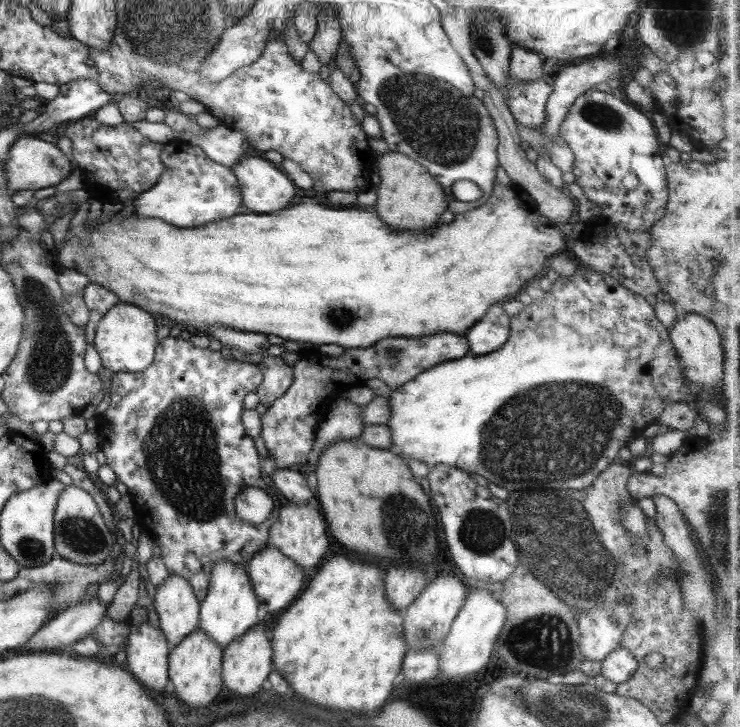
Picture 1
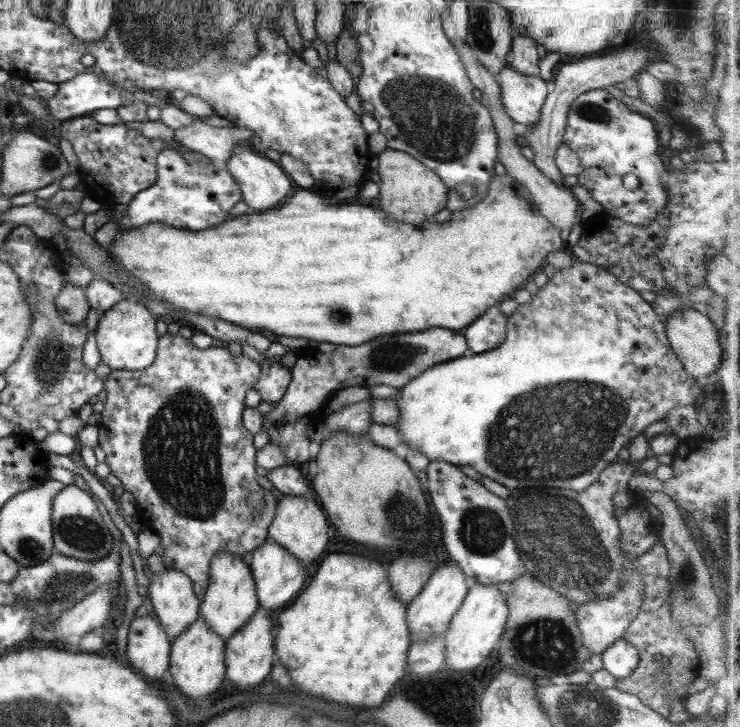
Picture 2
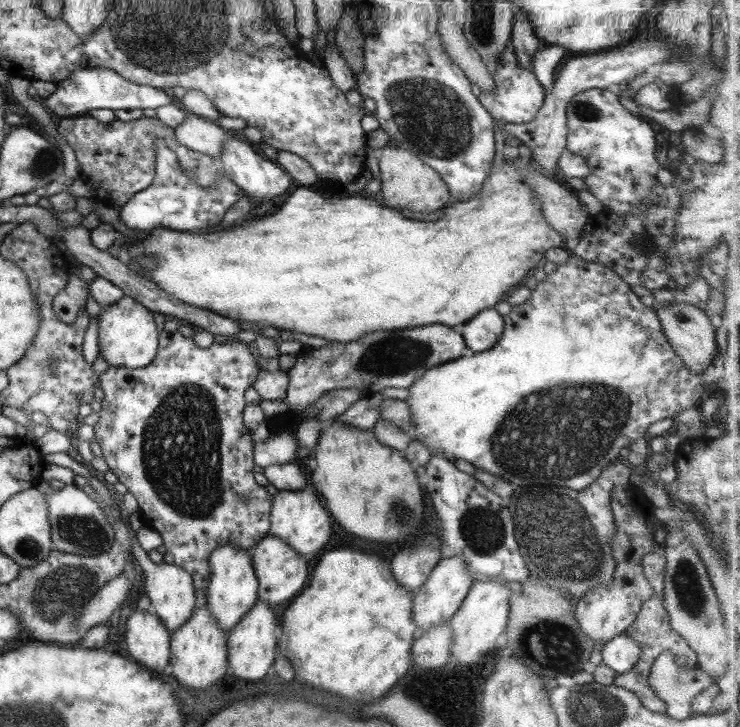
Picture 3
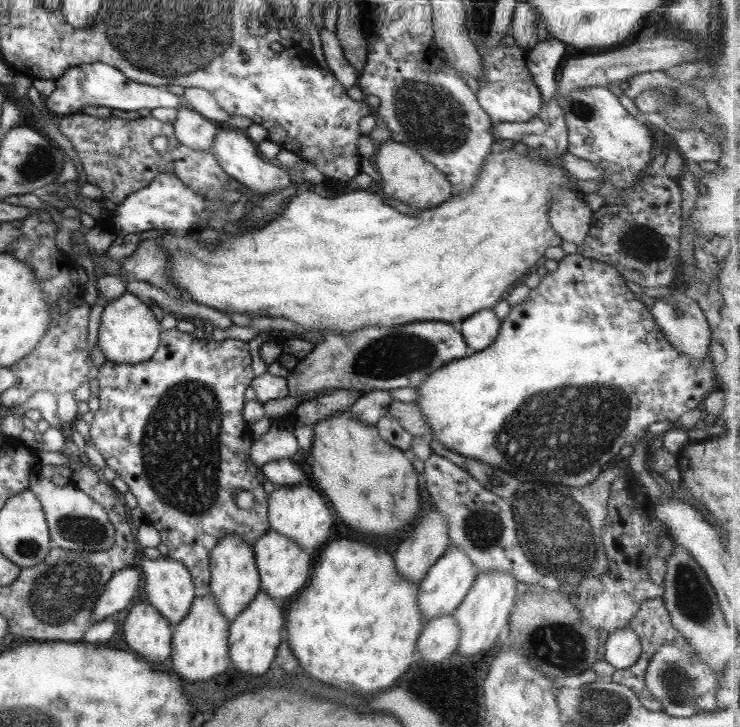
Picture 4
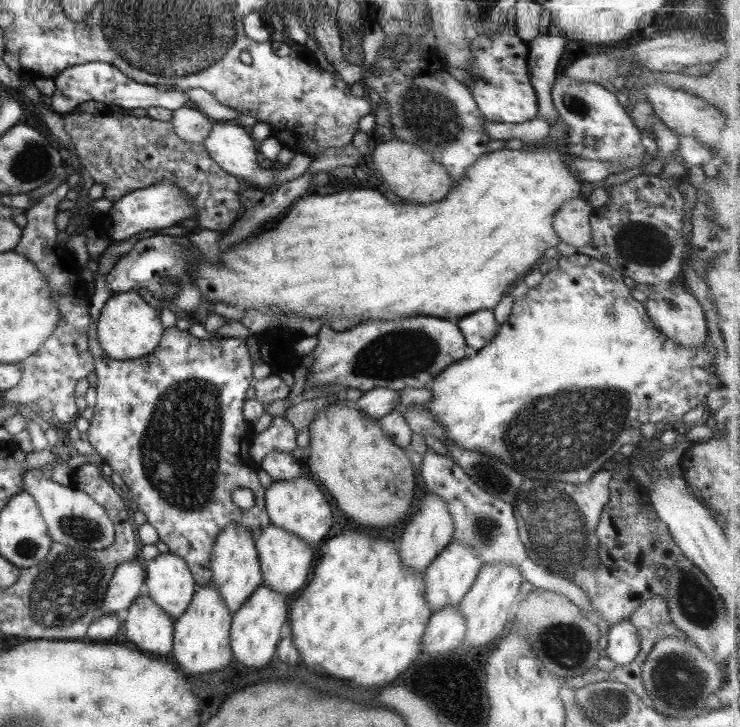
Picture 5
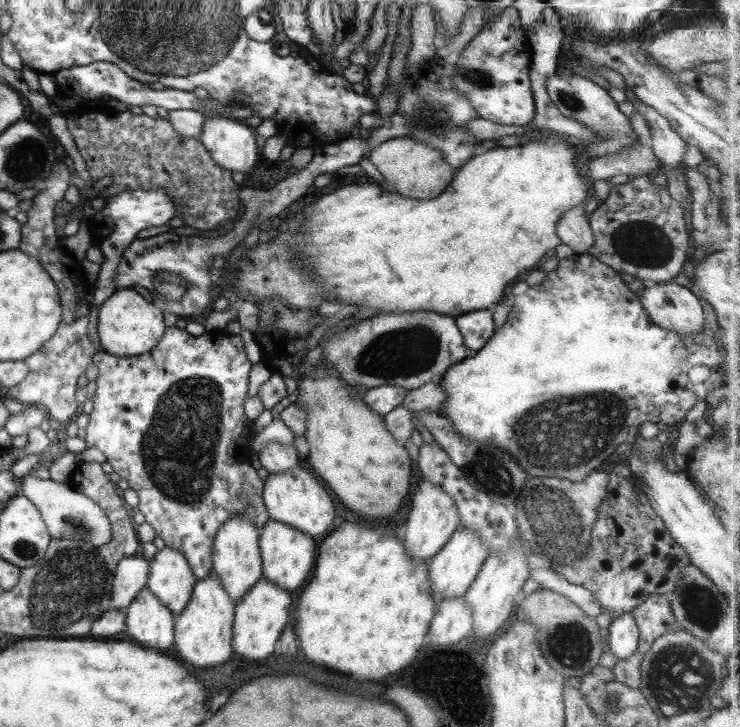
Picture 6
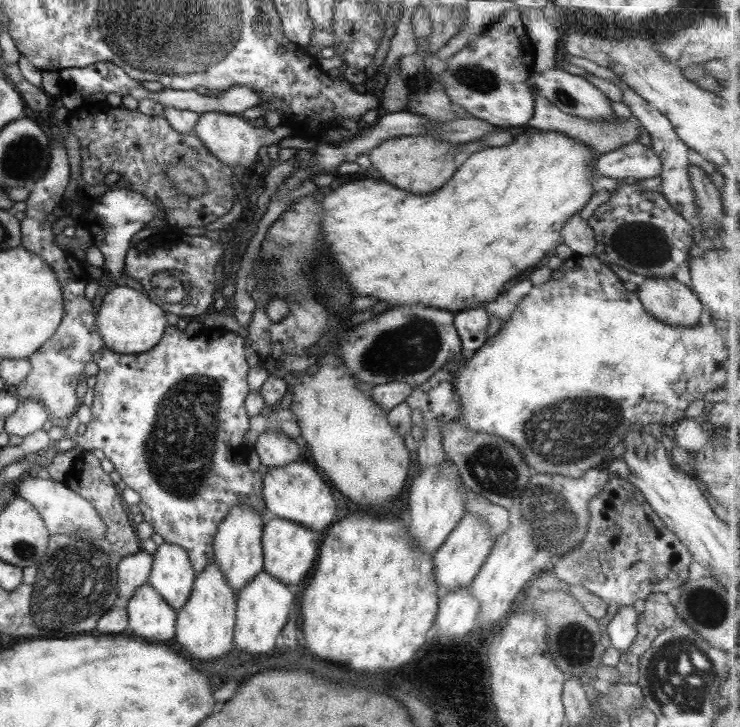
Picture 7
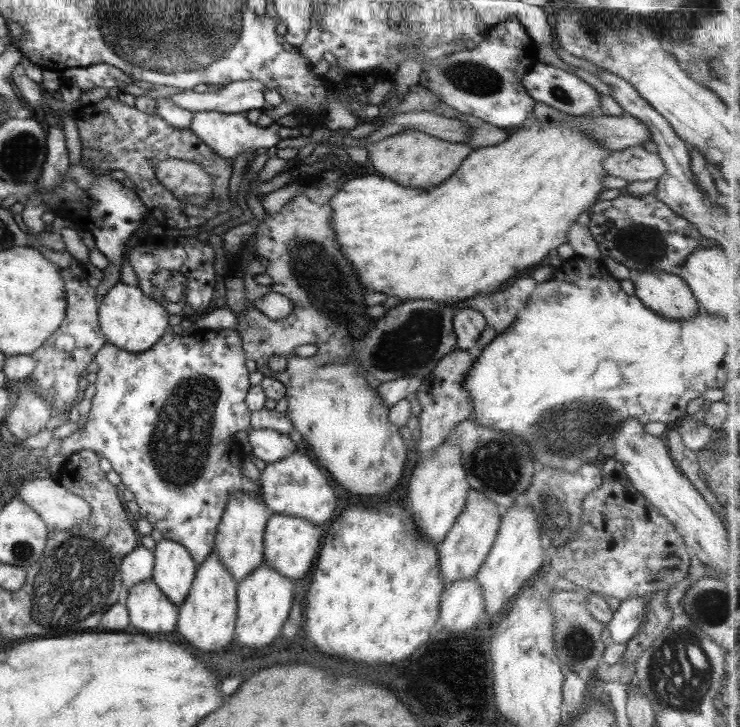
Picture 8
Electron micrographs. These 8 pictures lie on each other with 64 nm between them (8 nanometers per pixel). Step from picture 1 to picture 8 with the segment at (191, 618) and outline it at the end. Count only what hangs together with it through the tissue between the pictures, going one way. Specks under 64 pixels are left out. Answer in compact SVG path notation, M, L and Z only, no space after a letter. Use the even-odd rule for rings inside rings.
M163 538L153 551L155 566L151 579L166 597L180 606L190 592L198 567L188 549L179 542Z

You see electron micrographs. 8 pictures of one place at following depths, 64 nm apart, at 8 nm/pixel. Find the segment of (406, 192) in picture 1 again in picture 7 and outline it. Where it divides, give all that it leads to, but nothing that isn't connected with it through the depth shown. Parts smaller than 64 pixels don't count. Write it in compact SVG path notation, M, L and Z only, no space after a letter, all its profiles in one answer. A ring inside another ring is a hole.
M424 135L392 137L370 150L369 159L386 183L412 194L428 194L444 186L465 158L488 148L481 139L458 147L461 149L455 149Z

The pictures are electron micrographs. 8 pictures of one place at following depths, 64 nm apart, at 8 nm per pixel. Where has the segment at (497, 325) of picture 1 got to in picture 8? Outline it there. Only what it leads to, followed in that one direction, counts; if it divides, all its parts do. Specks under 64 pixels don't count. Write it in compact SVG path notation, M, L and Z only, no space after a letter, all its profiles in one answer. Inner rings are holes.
M468 307L456 310L453 329L457 338L457 348L468 350L478 345L478 339L486 325L484 315L477 310Z

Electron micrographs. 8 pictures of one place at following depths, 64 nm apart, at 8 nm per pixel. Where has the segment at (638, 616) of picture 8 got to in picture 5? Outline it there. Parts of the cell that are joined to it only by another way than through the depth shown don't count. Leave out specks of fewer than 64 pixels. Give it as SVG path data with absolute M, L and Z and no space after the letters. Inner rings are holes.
M624 619L610 626L603 655L611 658L617 665L625 665L634 660L640 647L638 629L632 626L631 619Z

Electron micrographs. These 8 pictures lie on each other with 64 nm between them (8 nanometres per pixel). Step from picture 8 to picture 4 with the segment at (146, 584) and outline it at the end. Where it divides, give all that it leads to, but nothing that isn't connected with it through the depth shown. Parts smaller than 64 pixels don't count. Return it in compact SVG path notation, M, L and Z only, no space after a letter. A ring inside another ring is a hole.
M148 600L127 610L124 640L130 650L158 666L167 666L172 650L173 627Z

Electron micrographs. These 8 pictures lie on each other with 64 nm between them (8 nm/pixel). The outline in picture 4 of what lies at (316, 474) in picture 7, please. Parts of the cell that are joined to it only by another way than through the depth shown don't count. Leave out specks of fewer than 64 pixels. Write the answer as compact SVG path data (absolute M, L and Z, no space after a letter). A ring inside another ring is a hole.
M309 480L292 486L276 486L268 498L269 525L272 530L291 538L302 549L312 552L320 548L332 530L332 512L324 502L324 495L312 488Z

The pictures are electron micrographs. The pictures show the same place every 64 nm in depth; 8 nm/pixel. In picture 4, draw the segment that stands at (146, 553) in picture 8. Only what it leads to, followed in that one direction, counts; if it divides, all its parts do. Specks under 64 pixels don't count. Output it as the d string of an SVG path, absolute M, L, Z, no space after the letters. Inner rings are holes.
M134 566L116 571L106 583L104 592L99 596L94 607L97 622L110 617L114 612L127 611L130 602L134 600L138 584L140 584L140 576Z

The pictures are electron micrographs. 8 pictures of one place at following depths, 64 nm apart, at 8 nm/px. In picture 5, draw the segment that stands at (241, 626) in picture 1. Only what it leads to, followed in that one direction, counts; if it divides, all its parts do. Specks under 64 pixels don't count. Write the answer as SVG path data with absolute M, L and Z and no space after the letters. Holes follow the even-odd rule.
M230 523L221 530L213 546L210 560L213 575L210 582L218 589L232 614L248 600L258 585L263 584L255 539L256 534L252 534L245 526Z

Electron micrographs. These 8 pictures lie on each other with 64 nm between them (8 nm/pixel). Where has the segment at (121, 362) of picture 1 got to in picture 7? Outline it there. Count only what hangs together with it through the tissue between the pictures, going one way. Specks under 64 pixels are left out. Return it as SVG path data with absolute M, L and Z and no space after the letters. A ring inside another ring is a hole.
M128 285L111 288L105 295L97 313L97 327L105 346L120 354L140 354L148 352L157 342L169 324L166 322L166 313L146 296Z

